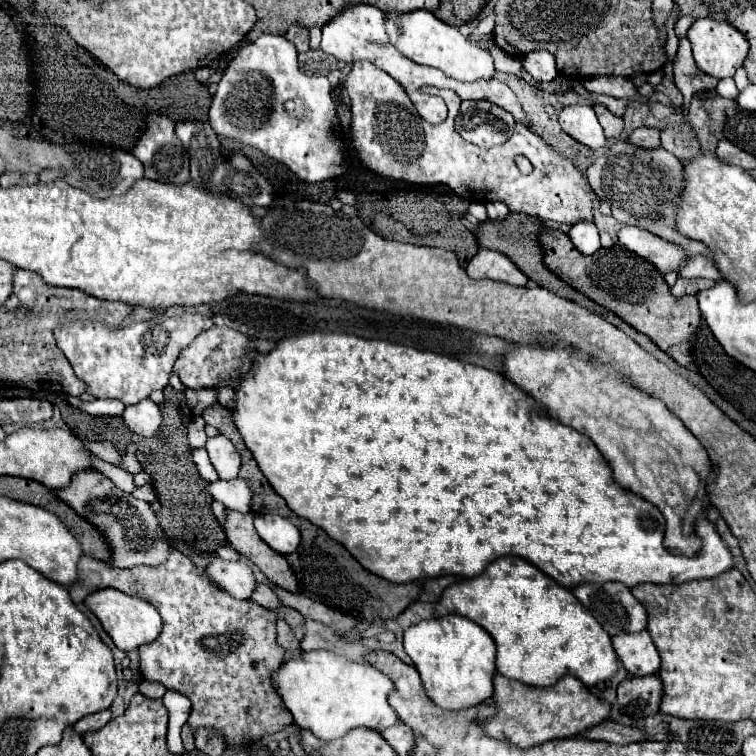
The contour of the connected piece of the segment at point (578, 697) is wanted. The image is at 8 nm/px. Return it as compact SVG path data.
M498 672L494 674L492 682L494 682L492 698L494 698L496 714L480 722L478 726L482 728L484 734L498 740L508 740L518 748L530 748L556 738L568 738L570 734L574 736L576 732L582 732L588 726L596 726L596 722L606 720L610 712L610 706L598 700L594 694L590 694L590 690L574 676L564 676L554 686L546 686L546 688L528 686L510 680Z

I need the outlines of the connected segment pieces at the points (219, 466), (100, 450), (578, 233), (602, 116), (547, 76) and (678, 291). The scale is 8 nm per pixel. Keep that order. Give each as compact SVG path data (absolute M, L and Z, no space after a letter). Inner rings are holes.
M218 434L216 438L208 438L206 452L208 452L210 462L216 468L220 480L230 480L230 478L238 476L240 452L228 438L224 438L222 434Z
M80 436L80 442L82 442L82 446L86 450L90 450L98 458L102 458L102 460L106 460L106 462L110 462L114 466L120 465L121 455L117 450L114 450L114 446L110 442L100 442L98 444L98 442L92 442L92 440L84 438L84 436Z
M580 220L578 224L572 226L572 230L568 232L572 244L582 252L582 254L594 254L600 250L600 238L598 238L598 230L594 226L594 222L584 222Z
M594 104L592 108L594 108L594 112L596 112L596 116L598 116L598 120L600 120L602 128L604 128L606 138L618 138L620 132L622 132L622 126L624 126L622 118L614 116L614 114L612 114L606 106L602 106L602 104Z
M530 52L530 54L524 54L520 58L524 70L536 80L536 82L550 82L558 76L558 70L556 70L556 62L554 62L554 56L550 52Z
M678 278L678 282L672 286L672 294L674 296L684 296L684 294L698 294L702 290L708 290L712 288L716 282L714 280L706 280L706 278L692 278L692 280L686 280L686 278Z

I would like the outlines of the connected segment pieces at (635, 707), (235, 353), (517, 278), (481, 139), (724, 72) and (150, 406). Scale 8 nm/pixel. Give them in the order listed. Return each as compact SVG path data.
M656 674L644 678L626 678L618 686L618 706L634 720L644 720L660 712L660 702L662 680Z
M212 326L180 352L174 364L174 372L180 376L186 388L218 388L218 386L228 384L234 390L238 390L244 374L248 374L254 362L256 348L250 346L252 340L254 340L252 336L246 336L234 328Z
M486 248L478 250L478 254L468 262L466 272L470 278L490 278L490 280L508 282L514 286L528 284L526 274L522 274L514 266L514 262L510 262L510 258L506 258L504 254L498 254L496 250L486 250Z
M466 100L456 116L456 132L470 144L492 148L504 144L514 132L514 118L484 100Z
M700 18L690 26L688 40L692 44L696 66L704 74L714 76L716 80L722 80L726 76L734 76L734 72L744 64L746 54L748 54L746 38L728 22L714 22L714 20L708 20L708 18Z
M142 400L136 406L126 406L122 418L134 434L140 434L144 438L152 438L160 432L162 414L158 404L154 404L152 400Z

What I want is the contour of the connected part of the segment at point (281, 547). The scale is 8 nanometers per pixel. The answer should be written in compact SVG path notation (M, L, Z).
M254 514L258 536L278 554L290 554L300 544L298 528L278 514Z

